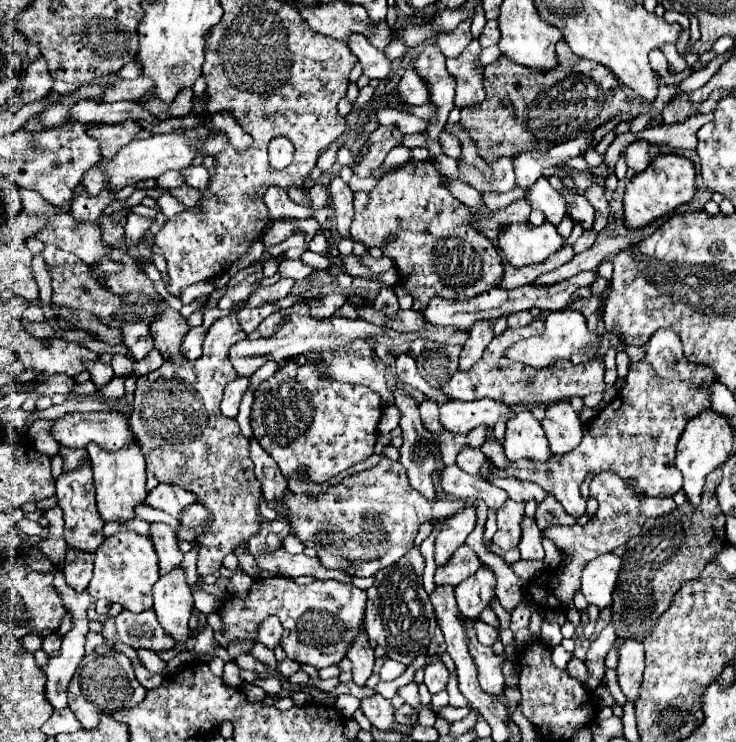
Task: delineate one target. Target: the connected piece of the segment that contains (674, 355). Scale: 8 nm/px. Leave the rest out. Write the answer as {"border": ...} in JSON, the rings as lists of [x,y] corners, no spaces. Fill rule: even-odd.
{"border":[[[668,329],[656,331],[644,349],[646,357],[640,363],[630,365],[626,387],[604,411],[586,423],[582,441],[576,449],[564,455],[552,455],[548,463],[518,459],[508,463],[504,469],[484,461],[480,467],[482,477],[488,481],[488,475],[496,471],[496,475],[502,477],[538,483],[575,518],[586,511],[586,500],[580,493],[580,486],[588,473],[598,475],[602,471],[610,471],[622,479],[630,477],[636,481],[636,493],[640,495],[672,497],[676,491],[680,491],[682,473],[674,465],[676,445],[686,423],[704,409],[710,409],[710,393],[700,387],[714,381],[714,371],[706,365],[692,365],[682,353],[678,335]]]}

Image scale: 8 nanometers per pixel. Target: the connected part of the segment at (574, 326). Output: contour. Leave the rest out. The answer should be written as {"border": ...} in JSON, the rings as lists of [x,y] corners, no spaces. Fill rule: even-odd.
{"border":[[[562,309],[562,311],[554,311],[546,317],[544,321],[544,335],[536,335],[532,339],[522,339],[518,343],[514,343],[512,347],[508,347],[506,357],[520,361],[528,367],[550,367],[556,359],[570,359],[572,353],[580,351],[584,345],[592,345],[598,349],[598,357],[604,357],[608,347],[616,347],[618,351],[624,351],[624,343],[618,339],[618,335],[614,331],[606,331],[602,337],[596,337],[596,331],[590,331],[586,327],[586,319],[584,315],[580,315],[580,311],[572,311],[572,309]]]}

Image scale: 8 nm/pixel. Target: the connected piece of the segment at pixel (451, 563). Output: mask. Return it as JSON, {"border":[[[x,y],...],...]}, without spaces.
{"border":[[[462,545],[452,553],[452,559],[448,559],[444,567],[436,569],[434,583],[436,585],[458,585],[466,577],[470,577],[478,567],[480,567],[480,559],[476,557],[476,553],[468,545]]]}

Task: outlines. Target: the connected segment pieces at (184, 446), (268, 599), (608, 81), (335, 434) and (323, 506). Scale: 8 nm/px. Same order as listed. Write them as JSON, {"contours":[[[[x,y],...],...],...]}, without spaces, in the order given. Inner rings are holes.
{"contours":[[[[236,315],[222,317],[222,319],[218,319],[218,321],[208,329],[208,335],[206,335],[206,339],[204,339],[204,355],[202,355],[198,361],[192,361],[192,363],[188,361],[188,363],[182,365],[182,367],[178,367],[176,363],[162,363],[160,369],[156,369],[156,371],[152,371],[152,373],[142,375],[142,377],[136,379],[136,393],[134,393],[134,403],[132,403],[130,427],[132,427],[132,431],[136,431],[136,439],[140,439],[140,449],[142,449],[142,453],[144,453],[144,457],[146,457],[146,471],[152,473],[160,483],[174,483],[174,485],[180,485],[180,487],[192,491],[192,493],[196,495],[196,503],[204,505],[204,507],[212,513],[212,519],[210,519],[208,527],[204,529],[204,535],[200,535],[200,539],[196,539],[196,545],[198,545],[198,573],[200,573],[200,575],[216,575],[218,569],[220,569],[220,565],[222,565],[222,559],[224,559],[228,553],[232,553],[240,543],[246,543],[246,541],[258,531],[258,527],[260,527],[260,521],[258,521],[260,509],[258,509],[258,507],[260,507],[260,491],[262,491],[262,489],[260,489],[258,479],[254,477],[254,463],[252,463],[252,459],[250,459],[250,443],[248,443],[248,439],[240,433],[240,427],[238,427],[238,423],[236,423],[234,419],[228,419],[228,417],[220,415],[220,401],[222,401],[224,387],[226,387],[226,383],[230,383],[232,379],[236,379],[236,371],[234,371],[234,367],[232,367],[232,363],[230,363],[230,359],[228,359],[228,347],[232,347],[232,343],[238,343],[238,341],[244,339],[244,337],[246,337],[246,333],[244,333],[242,327],[238,325]]],[[[268,577],[254,581],[246,599],[230,595],[222,603],[218,615],[224,623],[226,645],[236,640],[255,641],[260,623],[270,615],[278,615],[284,627],[280,645],[286,655],[298,663],[310,663],[316,669],[322,669],[344,659],[346,649],[352,645],[362,625],[364,607],[366,593],[350,583],[314,581],[306,587],[300,587],[288,577]]],[[[558,43],[556,55],[560,61],[558,67],[546,73],[528,71],[528,67],[512,63],[504,55],[484,67],[486,99],[474,107],[462,109],[460,125],[468,131],[470,139],[474,141],[478,155],[484,157],[488,163],[500,157],[514,157],[520,151],[546,149],[554,141],[568,139],[570,135],[576,133],[576,129],[578,133],[596,129],[608,121],[608,115],[618,115],[622,111],[628,111],[628,95],[606,67],[602,67],[600,63],[592,63],[590,59],[580,59],[578,55],[572,53],[572,49],[566,43]]],[[[292,363],[284,365],[272,377],[260,383],[254,393],[252,403],[252,429],[260,447],[278,463],[282,475],[288,479],[296,469],[308,467],[308,477],[316,483],[330,481],[334,475],[346,471],[348,467],[368,459],[374,453],[376,445],[376,427],[382,415],[380,395],[368,387],[358,387],[350,383],[330,381],[318,375],[318,369],[308,363],[304,367],[296,367]]],[[[382,459],[376,467],[368,471],[344,477],[340,483],[330,485],[324,493],[316,497],[288,493],[282,497],[282,501],[288,511],[278,513],[278,517],[288,521],[290,533],[298,537],[306,547],[316,549],[316,557],[322,563],[322,567],[342,569],[352,577],[372,577],[376,571],[398,563],[400,557],[414,547],[414,539],[422,521],[448,519],[468,507],[476,509],[476,503],[462,501],[462,499],[440,499],[430,503],[426,497],[422,497],[416,489],[410,487],[404,465],[400,461],[390,461],[390,459]]]]}

